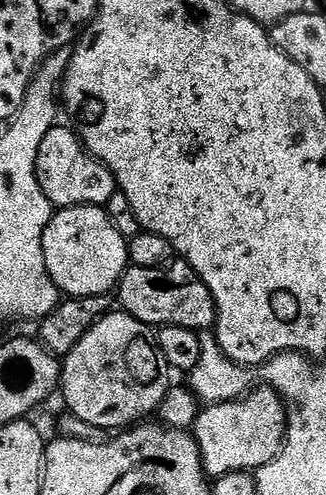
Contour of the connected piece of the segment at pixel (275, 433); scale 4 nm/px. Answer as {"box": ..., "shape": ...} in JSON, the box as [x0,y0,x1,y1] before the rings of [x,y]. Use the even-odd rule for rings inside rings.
{"box":[192,385,286,479],"shape":[[[259,385],[232,402],[206,404],[198,411],[192,431],[200,448],[202,468],[211,479],[228,472],[256,472],[282,451],[286,437],[286,419],[283,403],[275,390]]]}

